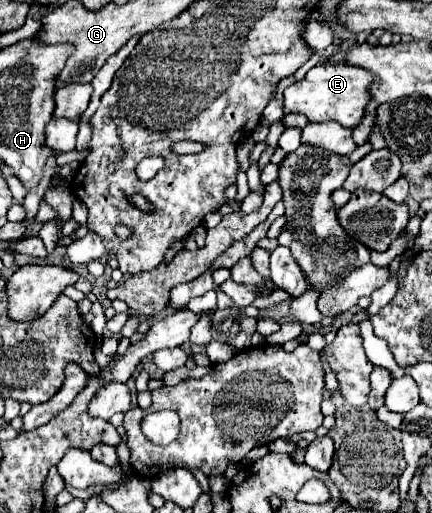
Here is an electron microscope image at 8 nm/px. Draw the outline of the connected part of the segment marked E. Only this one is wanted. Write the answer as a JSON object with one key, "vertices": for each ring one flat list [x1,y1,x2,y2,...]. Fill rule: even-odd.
{"vertices":[[321,64,311,68,303,80,285,88,285,112,301,112,311,122,335,120,345,128,355,128,365,116,365,108,371,100,367,88,371,86,371,72,351,64]]}

